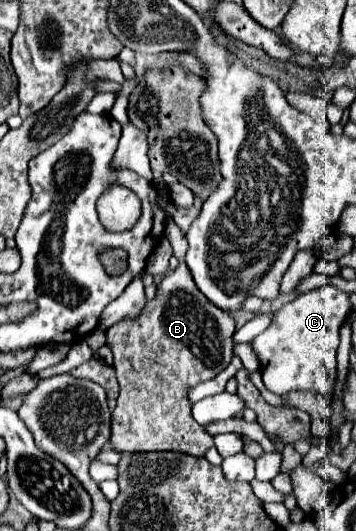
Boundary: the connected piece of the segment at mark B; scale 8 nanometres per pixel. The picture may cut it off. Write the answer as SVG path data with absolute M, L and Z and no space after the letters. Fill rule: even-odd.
M174 221L166 225L165 234L171 247L173 247L173 255L179 259L177 269L167 271L167 273L163 275L161 283L157 285L157 295L155 295L155 299L151 299L151 301L147 303L147 309L143 309L143 313L141 313L135 321L123 321L123 325L113 325L111 329L107 329L107 345L109 345L111 351L113 351L113 359L115 359L113 367L117 369L117 379L119 379L119 385L121 385L121 393L119 393L119 397L117 397L117 407L115 407L115 411L113 411L111 441L109 441L109 443L111 443L113 449L117 449L117 451L121 451L121 453L135 453L135 451L179 451L179 453L187 453L187 455L193 455L193 457L205 457L207 449L213 445L213 437L209 437L209 435L205 433L205 429L193 419L193 415L191 415L191 403L187 401L185 391L189 389L189 385L197 385L197 383L201 383L201 381L207 381L207 379L215 377L221 369L227 367L227 363L231 361L231 347L233 347L231 335L233 335L233 331L235 331L235 323L233 323L233 317L231 317L229 313L219 313L219 307L211 305L211 303L207 301L207 297L203 297L203 293L199 293L199 289L195 289L195 281L193 281L193 277L191 277L191 271L188 269L187 265L185 265L185 261L183 261L183 257L185 257L185 253L187 253L188 243L185 235L182 234L180 228Z

